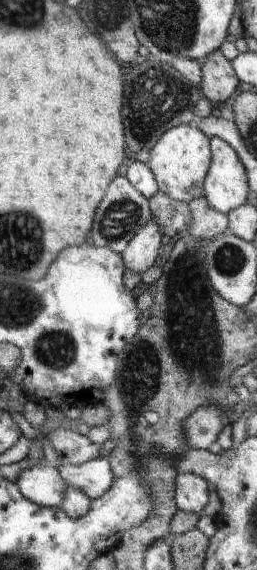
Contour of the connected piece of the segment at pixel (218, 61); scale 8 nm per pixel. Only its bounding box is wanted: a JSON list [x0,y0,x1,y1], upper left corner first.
[200,50,238,105]

